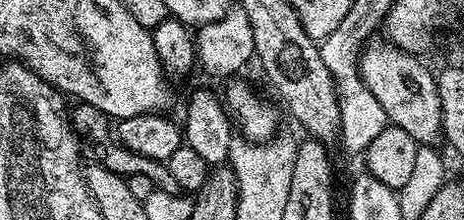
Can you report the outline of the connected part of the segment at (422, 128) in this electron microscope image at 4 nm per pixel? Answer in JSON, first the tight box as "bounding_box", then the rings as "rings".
{"bounding_box":[356,39,443,147],"rings":[[[374,39],[362,49],[356,62],[362,82],[372,91],[372,95],[384,107],[384,115],[389,124],[400,127],[412,135],[419,146],[434,147],[443,140],[441,121],[441,99],[435,74],[430,74],[418,62],[413,53],[391,45],[389,40]]]}

